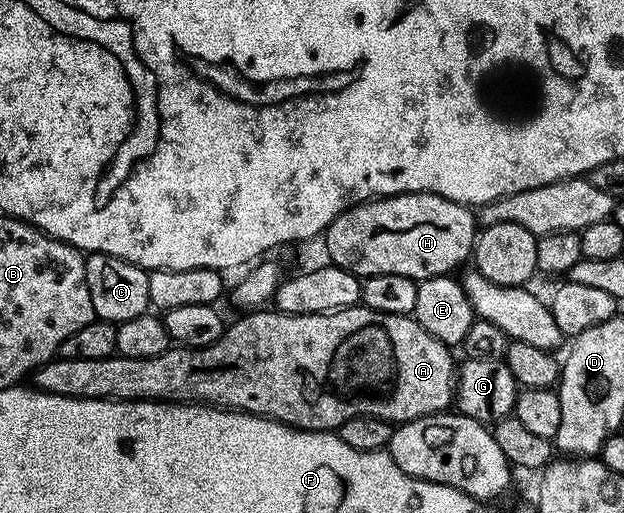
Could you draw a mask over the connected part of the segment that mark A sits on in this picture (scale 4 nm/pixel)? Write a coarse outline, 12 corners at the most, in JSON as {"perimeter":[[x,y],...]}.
{"perimeter":[[263,307],[203,349],[51,359],[33,388],[337,431],[456,401],[413,316]]}

